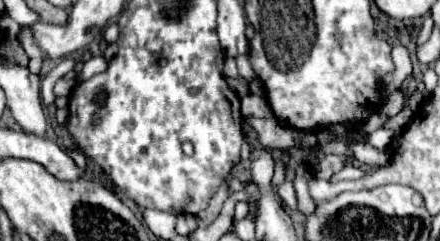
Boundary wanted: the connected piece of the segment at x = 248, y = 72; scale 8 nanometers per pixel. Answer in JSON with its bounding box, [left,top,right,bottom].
[235,55,256,82]

